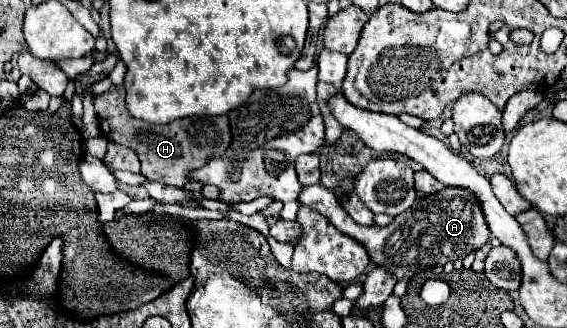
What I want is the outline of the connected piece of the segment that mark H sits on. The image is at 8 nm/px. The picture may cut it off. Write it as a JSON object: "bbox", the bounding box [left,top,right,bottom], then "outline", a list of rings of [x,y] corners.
{"bbox":[95,85,231,187],"outline":[[[113,85],[107,93],[97,95],[95,111],[99,115],[103,135],[115,143],[135,149],[135,153],[139,155],[143,163],[141,175],[145,175],[149,181],[157,181],[163,185],[183,187],[187,183],[187,173],[191,169],[201,167],[207,161],[207,157],[223,153],[227,145],[231,143],[227,115],[185,117],[185,119],[179,119],[167,125],[151,125],[151,123],[131,117],[131,113],[125,107],[125,87],[123,85]]]}

